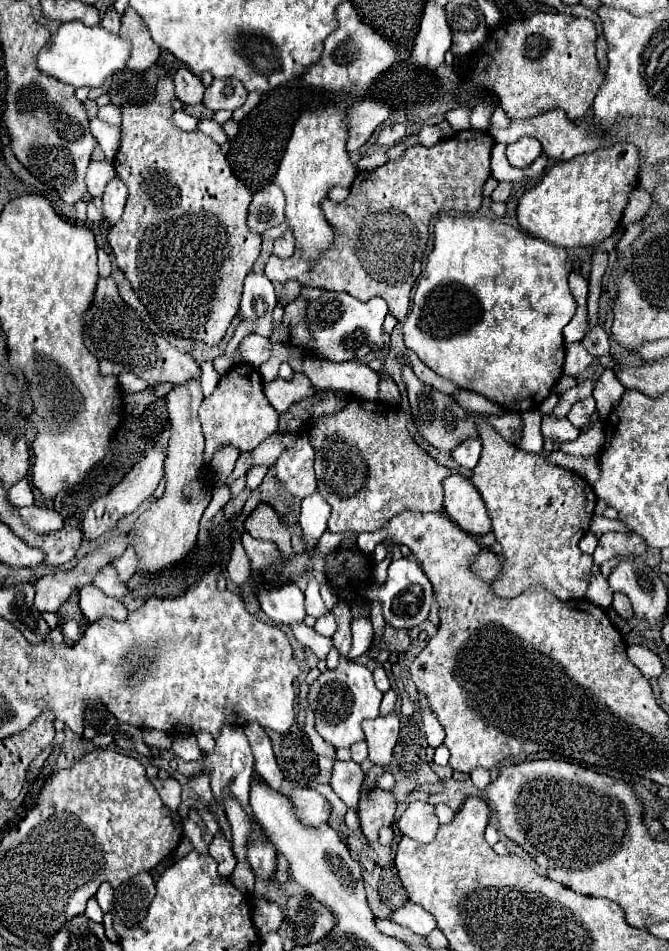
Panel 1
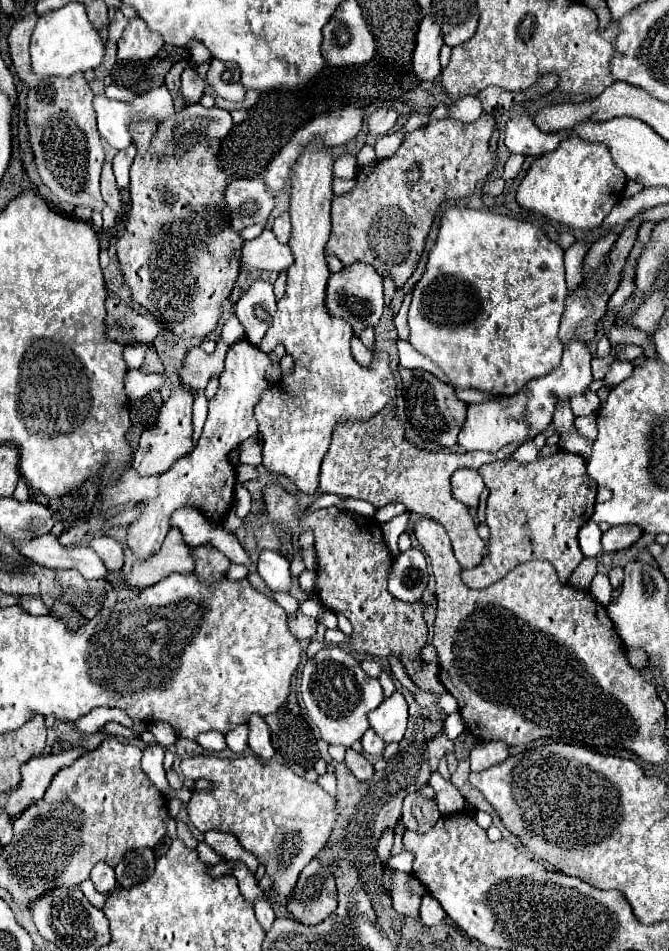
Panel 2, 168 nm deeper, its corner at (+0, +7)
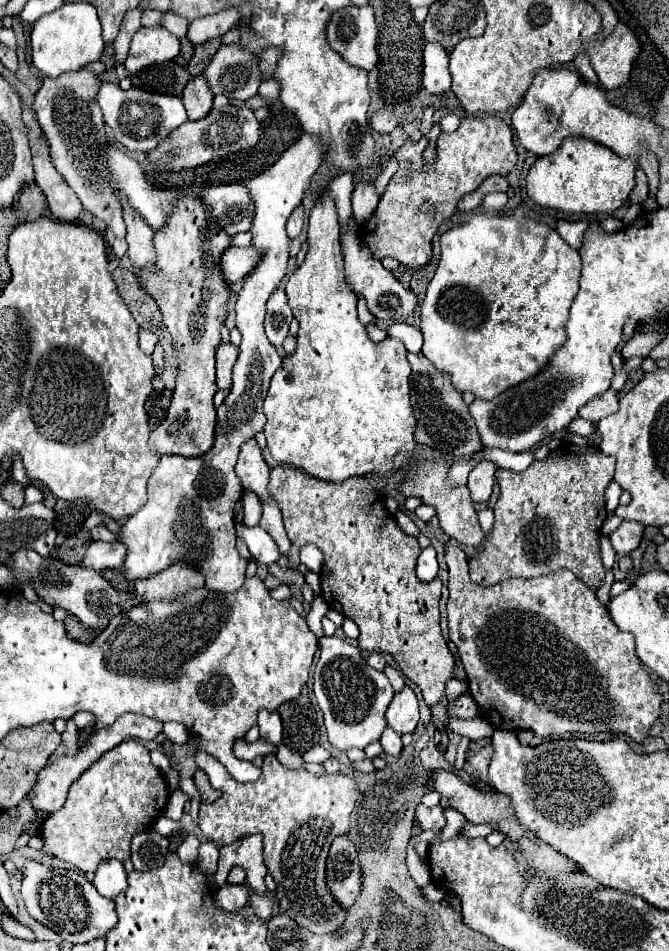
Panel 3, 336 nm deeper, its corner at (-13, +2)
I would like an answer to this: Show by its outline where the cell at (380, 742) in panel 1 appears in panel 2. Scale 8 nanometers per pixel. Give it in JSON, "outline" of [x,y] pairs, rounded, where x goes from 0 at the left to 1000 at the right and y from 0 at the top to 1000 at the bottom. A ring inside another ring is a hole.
{"outline":[[[587,728],[575,734],[567,744],[561,744],[552,753],[552,763],[564,774],[575,778],[575,782],[599,780],[608,766],[608,738],[596,728]]]}

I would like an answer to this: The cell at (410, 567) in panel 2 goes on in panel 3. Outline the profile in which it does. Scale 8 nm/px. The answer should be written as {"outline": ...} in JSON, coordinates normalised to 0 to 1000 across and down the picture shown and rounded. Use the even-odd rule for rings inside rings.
{"outline":[[[637,575],[631,577],[628,586],[625,586],[625,592],[622,592],[622,605],[625,609],[631,611],[640,611],[640,609],[649,609],[655,603],[655,590],[652,590],[652,579],[649,575]]]}

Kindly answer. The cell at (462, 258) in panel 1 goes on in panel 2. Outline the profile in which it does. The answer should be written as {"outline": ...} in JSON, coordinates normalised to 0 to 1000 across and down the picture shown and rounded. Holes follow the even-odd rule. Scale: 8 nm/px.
{"outline":[[[671,217],[662,223],[635,288],[617,303],[611,360],[623,370],[644,376],[677,406],[767,416],[791,400],[809,397],[836,385],[842,362],[833,347],[848,309],[842,261],[821,252],[806,238],[725,221]]]}

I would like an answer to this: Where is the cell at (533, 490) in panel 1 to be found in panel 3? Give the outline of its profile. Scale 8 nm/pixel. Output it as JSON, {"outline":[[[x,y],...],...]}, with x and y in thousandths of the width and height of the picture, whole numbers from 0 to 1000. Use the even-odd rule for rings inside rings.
{"outline":[[[840,466],[837,470],[831,470],[828,474],[822,474],[822,478],[810,485],[798,485],[786,495],[780,497],[765,497],[765,495],[756,495],[750,493],[744,504],[747,504],[747,523],[744,523],[744,529],[738,533],[738,552],[732,556],[732,560],[726,563],[726,569],[720,573],[720,577],[703,588],[703,607],[709,613],[714,615],[741,615],[747,611],[756,611],[756,609],[765,609],[765,607],[807,607],[807,605],[819,605],[819,603],[828,603],[828,600],[837,600],[837,598],[849,598],[855,600],[870,613],[876,613],[882,619],[894,619],[900,609],[903,609],[903,594],[900,594],[900,586],[897,586],[897,556],[900,556],[900,550],[906,546],[906,535],[903,535],[903,514],[906,510],[915,506],[915,499],[918,499],[918,487],[921,483],[915,478],[906,478],[900,474],[894,474],[894,470],[888,468],[852,468],[852,466]]]}

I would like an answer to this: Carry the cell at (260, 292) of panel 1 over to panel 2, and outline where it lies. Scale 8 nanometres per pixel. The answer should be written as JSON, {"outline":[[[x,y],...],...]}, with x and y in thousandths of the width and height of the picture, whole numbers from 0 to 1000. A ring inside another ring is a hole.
{"outline":[[[384,292],[351,320],[351,332],[366,343],[369,358],[378,364],[390,364],[390,358],[405,343],[411,320],[414,315],[408,309],[408,299],[393,292]]]}

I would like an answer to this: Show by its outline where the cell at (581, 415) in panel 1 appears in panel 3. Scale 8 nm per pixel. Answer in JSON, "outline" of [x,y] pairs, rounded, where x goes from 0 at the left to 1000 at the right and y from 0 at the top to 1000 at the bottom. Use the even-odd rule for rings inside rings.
{"outline":[[[909,409],[906,413],[882,420],[873,428],[867,428],[864,436],[870,441],[879,441],[879,443],[891,445],[894,441],[900,441],[900,438],[906,438],[906,436],[912,436],[918,432],[924,432],[924,411]]]}

